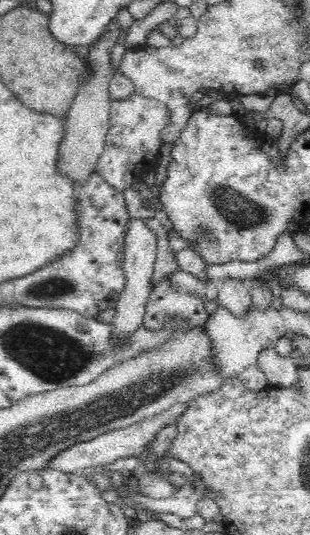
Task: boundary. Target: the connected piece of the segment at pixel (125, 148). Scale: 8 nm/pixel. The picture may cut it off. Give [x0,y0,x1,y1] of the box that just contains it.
[95,91,169,192]

